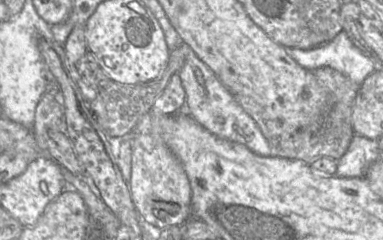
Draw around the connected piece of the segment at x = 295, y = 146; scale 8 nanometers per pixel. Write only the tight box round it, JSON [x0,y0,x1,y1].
[234,67,360,164]

